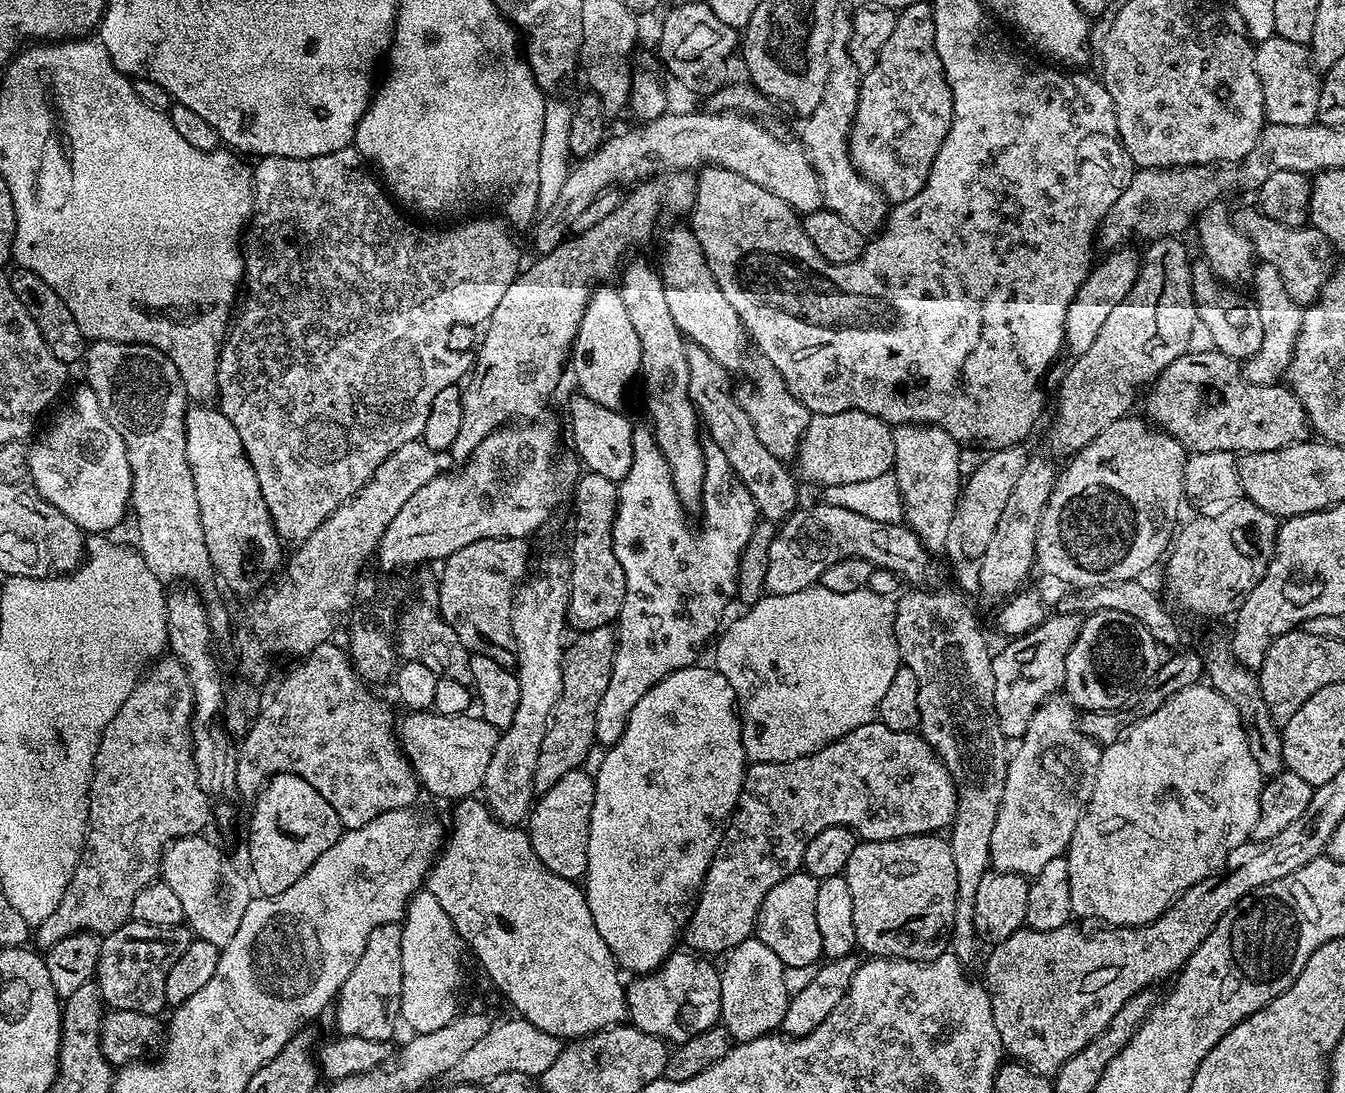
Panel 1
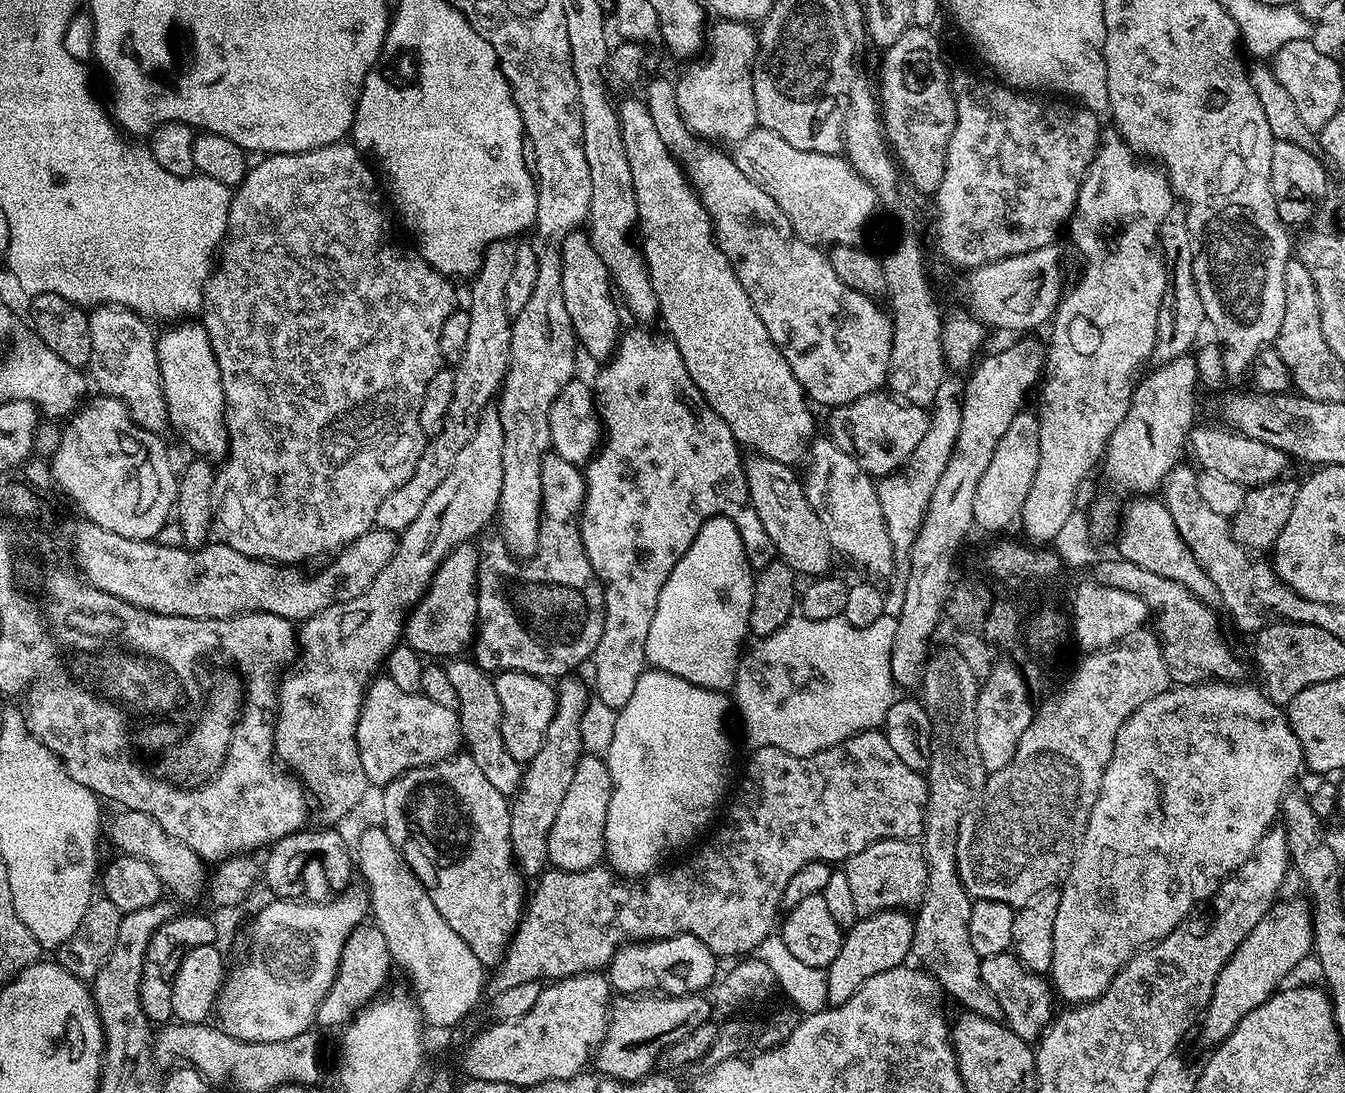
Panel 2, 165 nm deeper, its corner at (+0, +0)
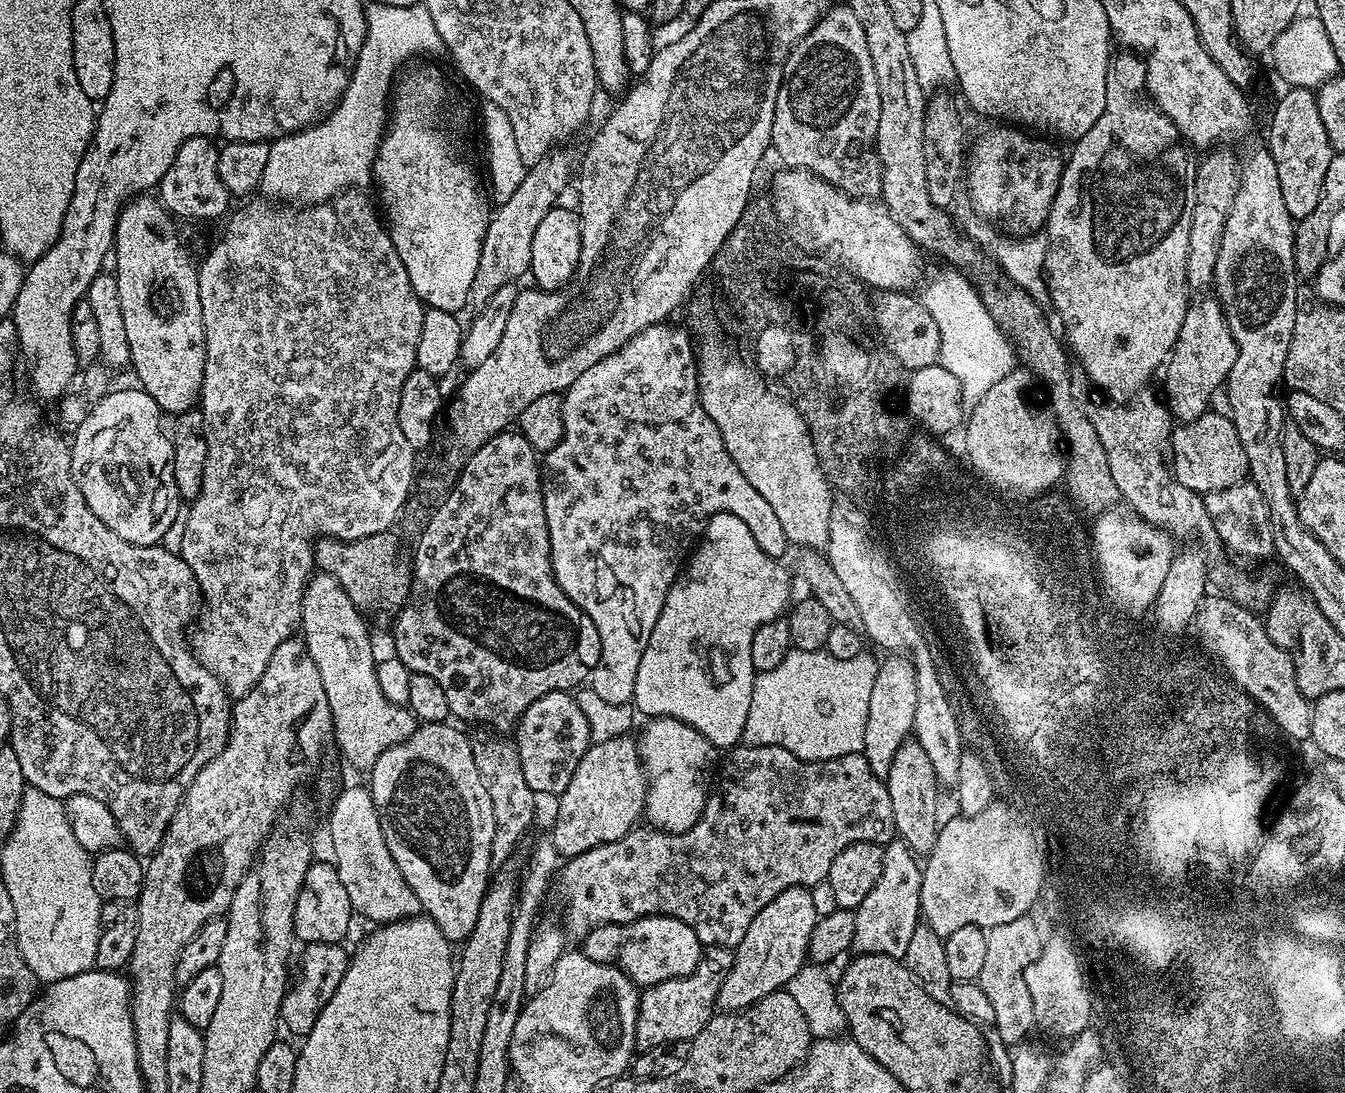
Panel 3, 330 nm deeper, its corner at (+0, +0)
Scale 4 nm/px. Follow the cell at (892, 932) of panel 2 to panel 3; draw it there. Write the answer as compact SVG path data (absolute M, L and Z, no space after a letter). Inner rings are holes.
M902 840L889 841L884 848L882 875L866 898L854 910L854 942L852 948L866 955L890 955L904 958L910 938L921 923L921 876L920 862L915 853Z

